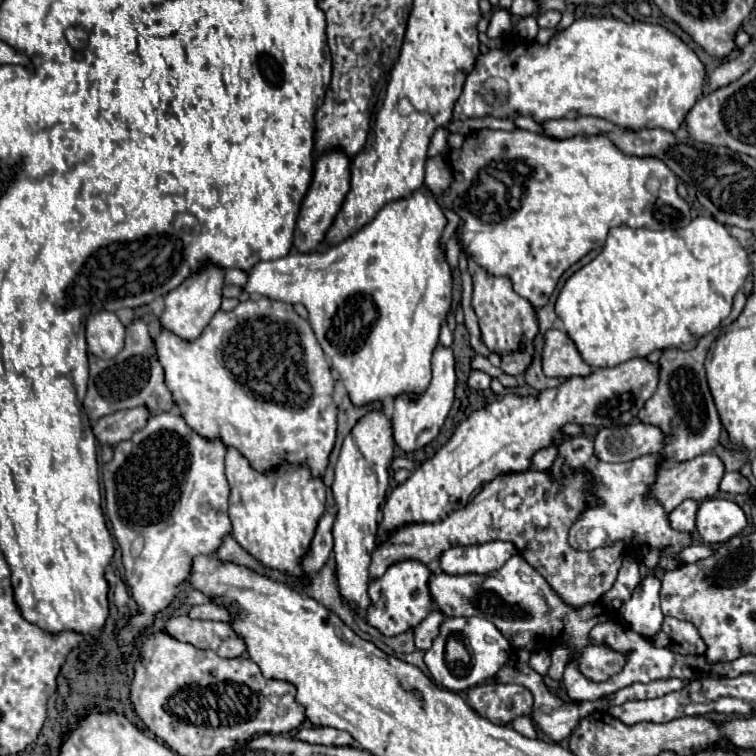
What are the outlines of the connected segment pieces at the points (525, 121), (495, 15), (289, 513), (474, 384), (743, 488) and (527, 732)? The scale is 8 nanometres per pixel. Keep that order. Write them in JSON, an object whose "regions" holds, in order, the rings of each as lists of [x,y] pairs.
{"regions":[[[[518,116],[515,119],[515,125],[524,130],[540,133],[542,132],[542,126],[535,122],[532,118],[526,116]]],[[[498,8],[492,12],[490,16],[490,26],[488,26],[488,38],[500,38],[502,34],[512,30],[512,20],[510,20],[510,12],[504,8]]],[[[236,448],[226,450],[226,478],[230,482],[232,494],[230,494],[230,520],[232,520],[232,536],[238,540],[242,548],[246,548],[256,560],[260,560],[264,566],[286,570],[292,576],[302,576],[300,560],[304,552],[308,550],[308,544],[312,542],[312,532],[316,530],[316,520],[326,510],[326,486],[320,478],[314,478],[310,468],[306,464],[290,464],[284,462],[282,466],[270,468],[266,472],[258,472],[250,466],[244,454],[240,454]]],[[[472,370],[470,378],[468,378],[470,388],[476,388],[476,390],[490,388],[490,382],[492,382],[492,376],[488,376],[486,372],[478,372],[478,370]]],[[[726,472],[720,482],[720,490],[730,492],[730,494],[748,494],[750,482],[740,472]]],[[[524,716],[516,718],[516,720],[512,722],[512,728],[514,728],[516,732],[520,732],[522,736],[526,736],[526,738],[536,738],[536,730],[534,730],[530,718],[524,718]]]]}

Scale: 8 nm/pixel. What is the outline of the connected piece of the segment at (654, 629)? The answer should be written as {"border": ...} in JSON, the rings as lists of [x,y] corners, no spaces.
{"border":[[[646,576],[628,602],[622,604],[620,616],[626,626],[644,638],[652,638],[660,632],[664,614],[660,610],[660,580]]]}

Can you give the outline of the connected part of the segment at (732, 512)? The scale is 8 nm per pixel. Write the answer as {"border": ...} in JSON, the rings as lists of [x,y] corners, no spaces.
{"border":[[[708,498],[700,502],[696,530],[706,544],[722,544],[734,538],[746,526],[744,510],[730,500]]]}

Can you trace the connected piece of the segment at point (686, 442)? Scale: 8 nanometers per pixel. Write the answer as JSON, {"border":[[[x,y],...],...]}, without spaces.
{"border":[[[712,330],[706,336],[698,338],[696,348],[692,350],[680,350],[680,348],[668,348],[664,350],[660,358],[660,382],[654,392],[654,396],[644,404],[644,408],[638,412],[638,418],[646,424],[656,424],[658,428],[664,428],[666,434],[672,434],[672,442],[668,442],[660,454],[668,460],[690,460],[698,454],[710,452],[720,438],[720,416],[714,406],[712,394],[706,384],[704,374],[704,356],[710,348],[710,344],[716,340],[720,330]]]}

